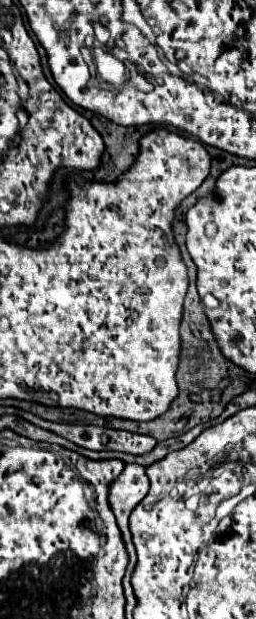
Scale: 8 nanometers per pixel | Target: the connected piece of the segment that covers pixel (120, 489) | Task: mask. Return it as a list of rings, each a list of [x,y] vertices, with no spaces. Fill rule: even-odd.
[[[127,464],[123,468],[123,472],[119,474],[117,480],[111,482],[109,486],[109,506],[117,518],[117,526],[121,530],[121,536],[123,536],[123,542],[125,542],[125,548],[127,548],[127,554],[129,554],[129,564],[127,564],[127,570],[125,570],[125,576],[123,576],[123,586],[131,584],[127,574],[133,570],[137,558],[135,558],[135,546],[131,542],[131,532],[129,532],[129,514],[131,510],[147,496],[147,490],[149,490],[149,480],[145,478],[145,468],[143,466],[137,466],[137,464]]]

